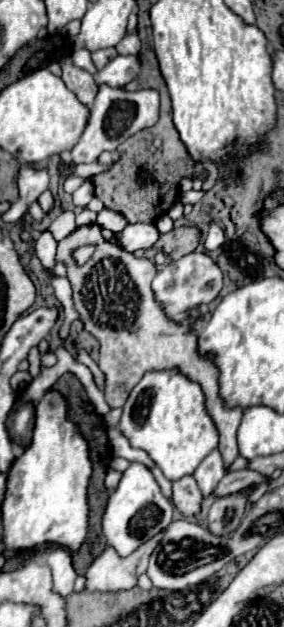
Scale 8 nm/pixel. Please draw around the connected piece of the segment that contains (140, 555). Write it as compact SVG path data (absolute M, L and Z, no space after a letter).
M160 531L154 535L154 539L148 539L138 547L138 551L130 553L126 559L122 559L114 547L106 547L100 557L94 559L90 569L86 571L86 591L124 591L132 589L138 581L138 577L148 567L148 557L154 551L154 547L160 543L162 535L166 531Z

